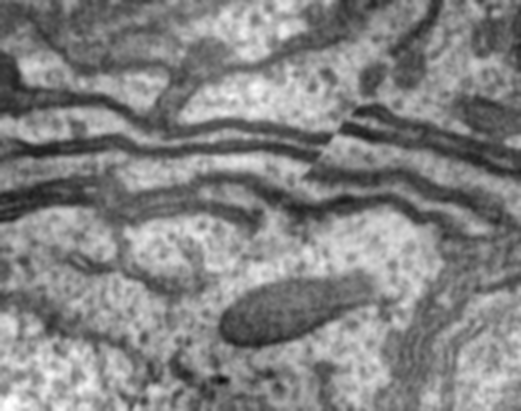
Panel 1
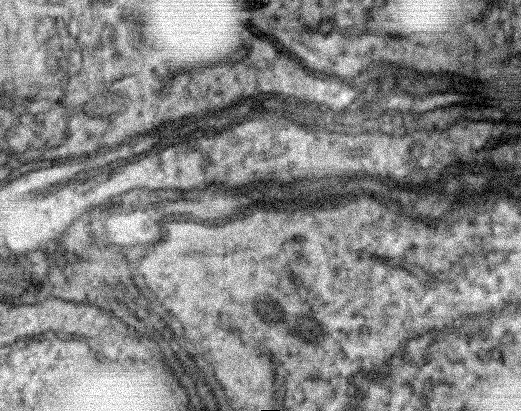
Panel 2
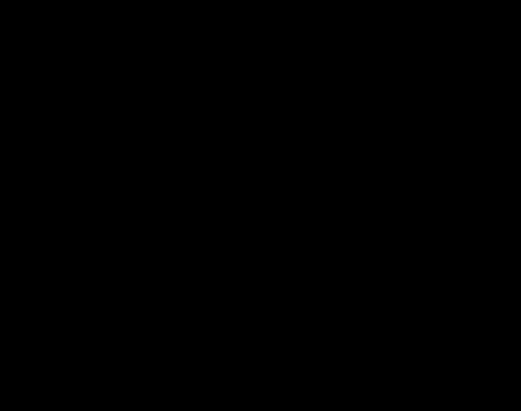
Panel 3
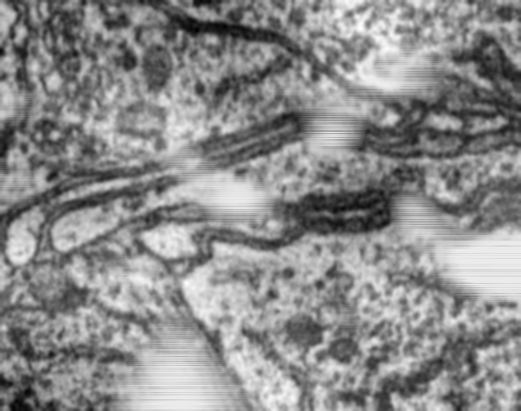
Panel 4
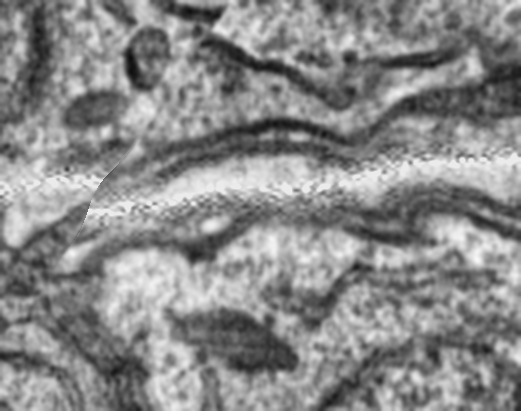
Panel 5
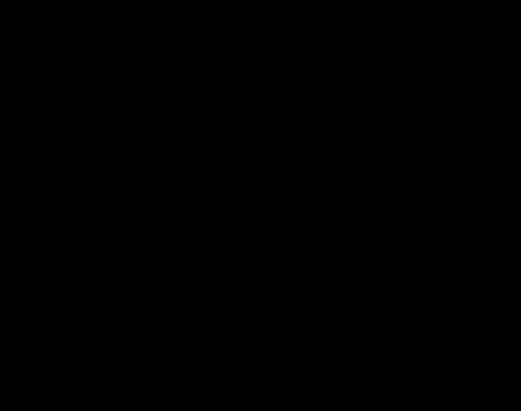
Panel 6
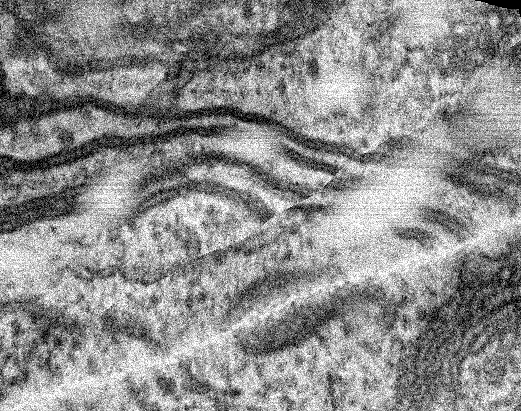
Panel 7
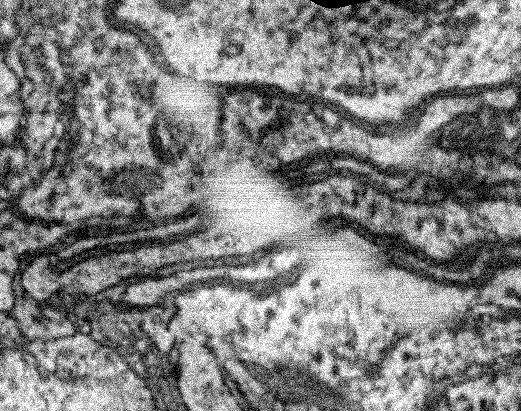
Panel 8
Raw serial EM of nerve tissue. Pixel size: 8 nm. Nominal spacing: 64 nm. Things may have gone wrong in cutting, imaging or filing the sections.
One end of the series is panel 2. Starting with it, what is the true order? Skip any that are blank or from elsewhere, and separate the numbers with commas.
2, 4, 8, 5, 1, 7

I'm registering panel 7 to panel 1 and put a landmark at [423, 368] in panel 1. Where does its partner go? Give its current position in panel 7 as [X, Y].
[427, 381]

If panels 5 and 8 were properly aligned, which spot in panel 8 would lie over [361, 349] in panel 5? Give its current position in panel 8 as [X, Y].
[420, 378]

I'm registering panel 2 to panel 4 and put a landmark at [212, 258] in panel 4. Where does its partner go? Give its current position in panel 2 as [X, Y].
[163, 241]

